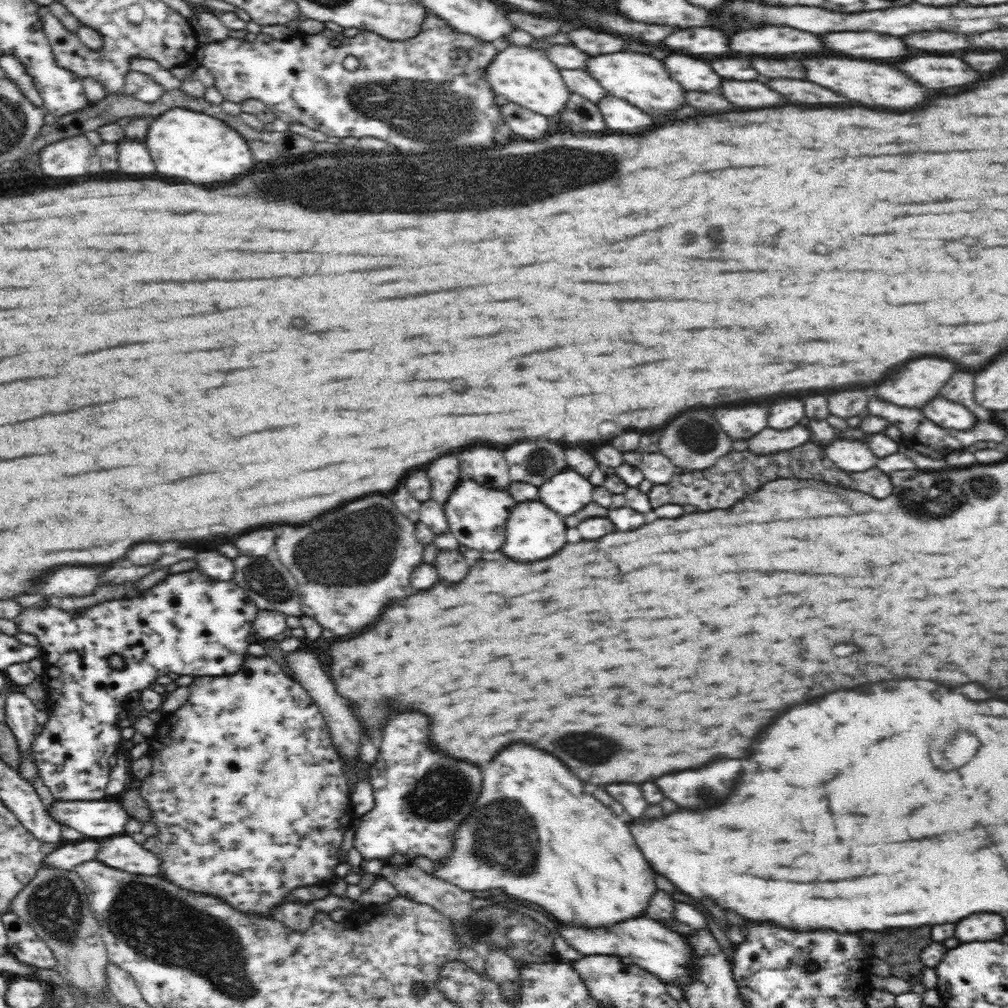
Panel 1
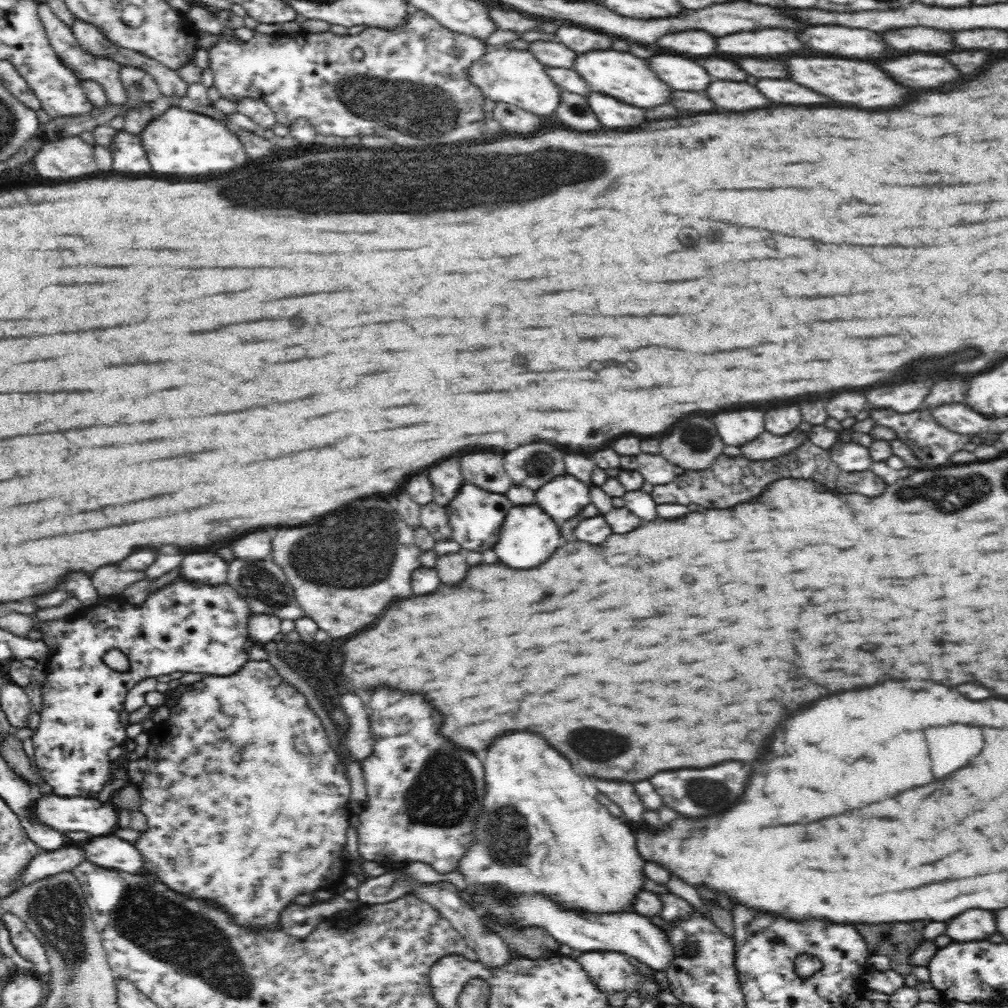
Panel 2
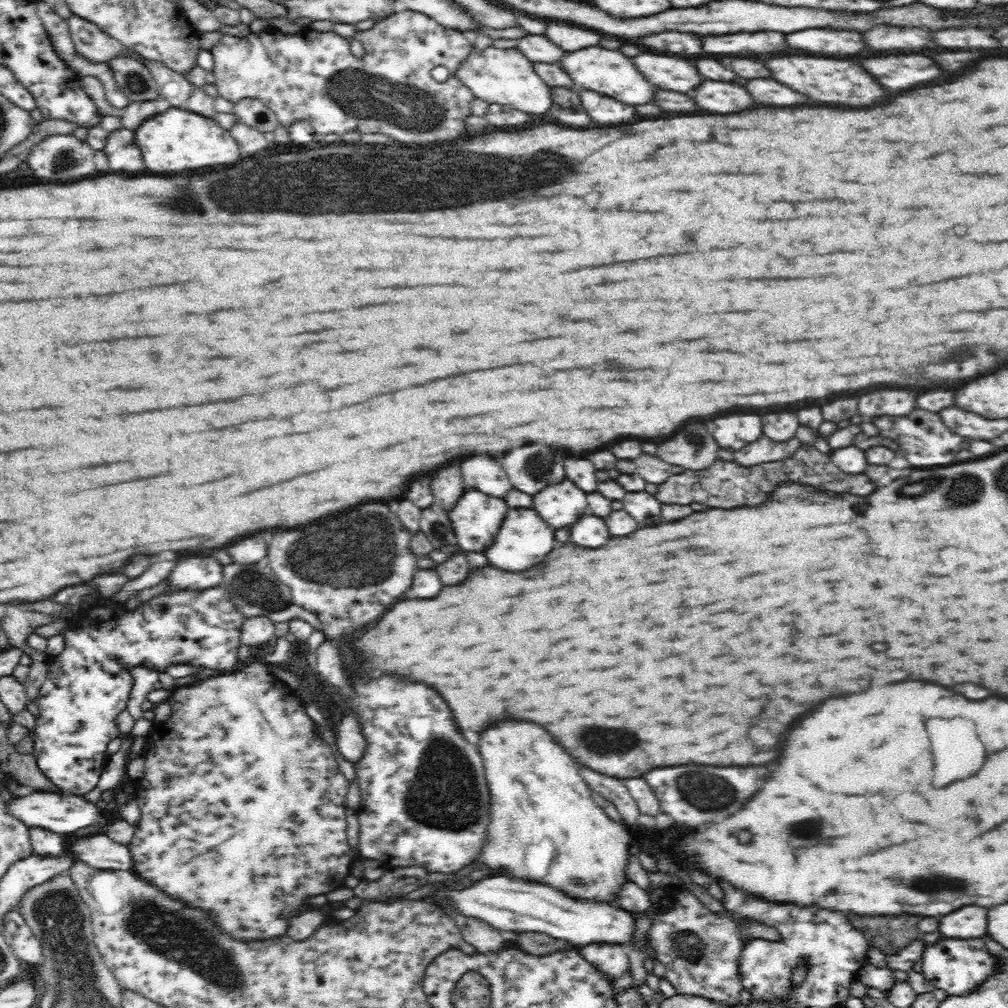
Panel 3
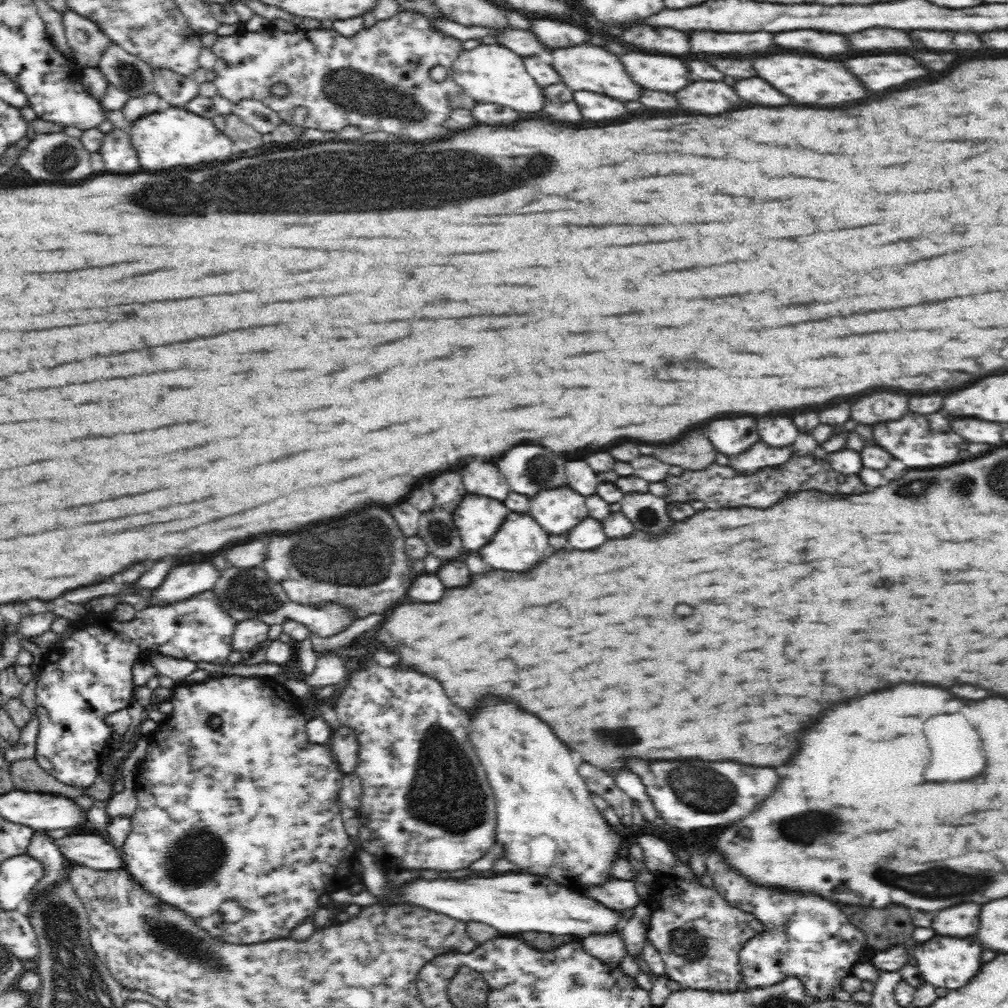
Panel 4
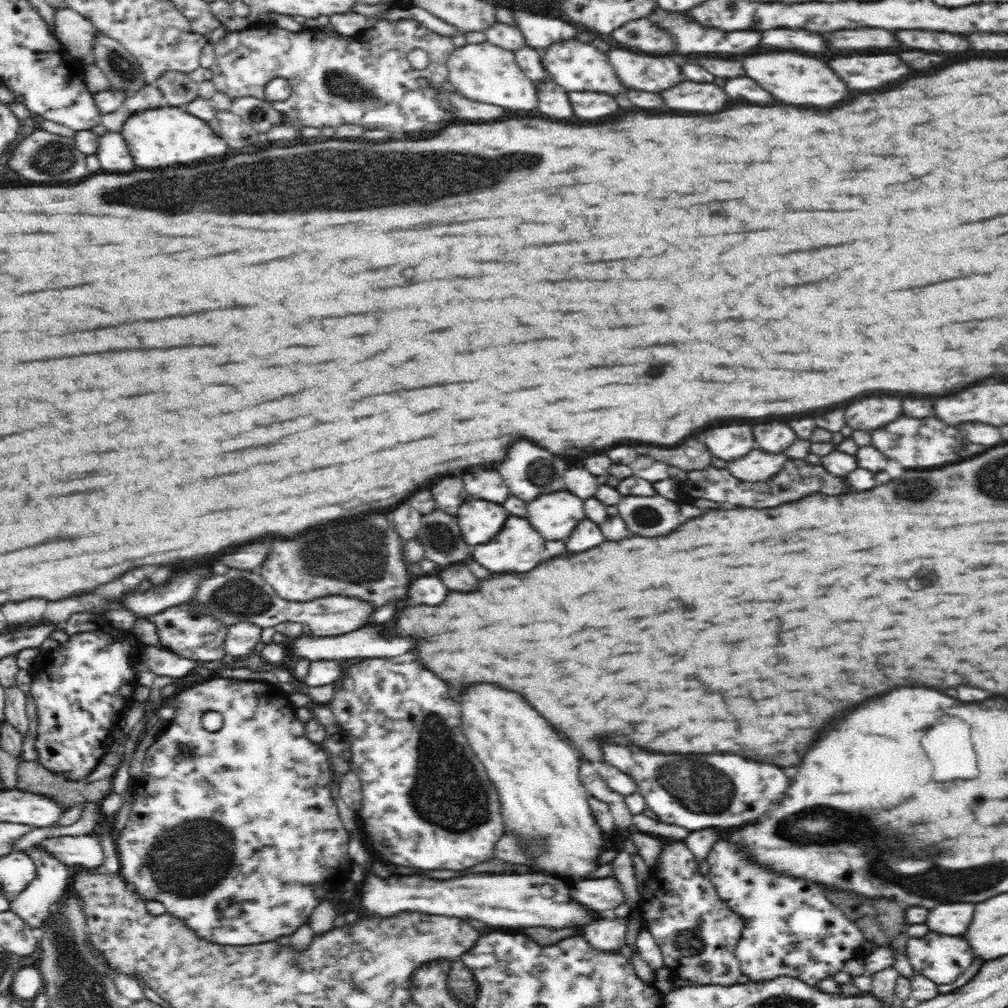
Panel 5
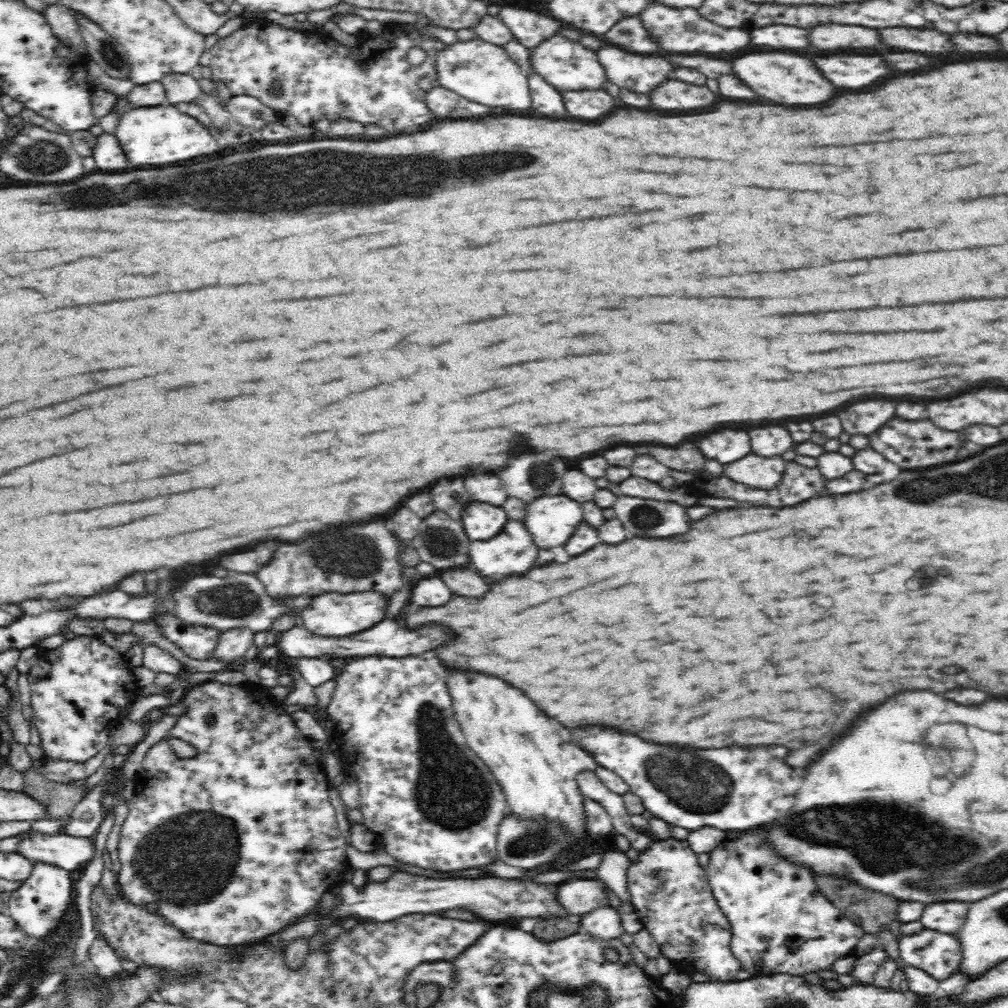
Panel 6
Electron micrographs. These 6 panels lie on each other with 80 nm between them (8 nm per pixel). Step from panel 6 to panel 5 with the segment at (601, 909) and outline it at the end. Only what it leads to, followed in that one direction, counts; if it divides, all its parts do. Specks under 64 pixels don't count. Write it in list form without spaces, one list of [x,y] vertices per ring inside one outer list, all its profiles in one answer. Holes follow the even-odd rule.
[[[611,913],[598,914],[581,926],[581,932],[592,946],[609,951],[625,944],[627,924]]]

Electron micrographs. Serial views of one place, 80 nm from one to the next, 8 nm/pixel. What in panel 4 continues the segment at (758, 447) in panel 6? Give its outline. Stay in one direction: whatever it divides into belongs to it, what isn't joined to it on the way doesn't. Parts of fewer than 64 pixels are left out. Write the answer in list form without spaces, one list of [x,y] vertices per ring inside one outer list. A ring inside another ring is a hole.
[[[764,418],[756,428],[760,441],[772,449],[791,446],[798,436],[790,418]]]

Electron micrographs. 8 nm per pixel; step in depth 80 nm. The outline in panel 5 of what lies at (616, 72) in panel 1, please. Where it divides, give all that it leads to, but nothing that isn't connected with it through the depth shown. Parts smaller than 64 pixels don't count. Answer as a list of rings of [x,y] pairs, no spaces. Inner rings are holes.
[[[560,39],[554,44],[544,48],[544,54],[540,58],[540,63],[544,72],[548,72],[554,84],[558,84],[562,90],[566,92],[584,92],[584,90],[592,90],[592,92],[606,92],[606,94],[616,94],[618,88],[622,88],[610,68],[610,64],[606,62],[604,54],[588,44],[582,44],[578,40]]]

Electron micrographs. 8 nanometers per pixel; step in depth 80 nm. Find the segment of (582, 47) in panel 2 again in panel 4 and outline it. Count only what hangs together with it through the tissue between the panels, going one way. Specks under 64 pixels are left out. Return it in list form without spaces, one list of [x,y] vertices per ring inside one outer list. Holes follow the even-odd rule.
[[[538,15],[530,16],[530,31],[537,42],[553,49],[556,47],[567,47],[576,43],[586,42],[586,32],[580,30],[574,24],[566,24],[569,20],[544,20]]]

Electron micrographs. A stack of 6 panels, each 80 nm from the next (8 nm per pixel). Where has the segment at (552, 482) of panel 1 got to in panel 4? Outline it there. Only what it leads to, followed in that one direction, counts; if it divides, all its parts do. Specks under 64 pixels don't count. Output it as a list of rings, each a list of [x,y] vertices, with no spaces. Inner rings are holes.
[[[570,488],[548,490],[530,500],[530,516],[548,536],[564,536],[588,516],[584,496]]]

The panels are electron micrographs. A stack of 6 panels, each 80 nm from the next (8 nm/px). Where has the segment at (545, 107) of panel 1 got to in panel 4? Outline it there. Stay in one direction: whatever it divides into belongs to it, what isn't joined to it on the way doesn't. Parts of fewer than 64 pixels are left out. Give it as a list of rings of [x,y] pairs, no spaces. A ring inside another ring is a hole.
[[[482,44],[471,49],[462,49],[451,68],[454,83],[478,103],[510,106],[518,112],[538,112],[544,106],[542,88],[526,73],[522,58],[498,44]]]

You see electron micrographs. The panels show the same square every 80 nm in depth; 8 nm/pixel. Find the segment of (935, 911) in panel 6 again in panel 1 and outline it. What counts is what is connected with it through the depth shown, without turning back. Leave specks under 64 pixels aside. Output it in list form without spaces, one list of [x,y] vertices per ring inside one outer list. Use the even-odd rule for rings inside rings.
[[[970,914],[956,922],[954,936],[960,942],[998,940],[1004,934],[1004,922],[998,914]]]

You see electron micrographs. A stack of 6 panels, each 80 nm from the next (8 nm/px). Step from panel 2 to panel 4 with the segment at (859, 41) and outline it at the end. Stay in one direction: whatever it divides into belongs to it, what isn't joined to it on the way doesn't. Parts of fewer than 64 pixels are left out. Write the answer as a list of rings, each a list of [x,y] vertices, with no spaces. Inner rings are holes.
[[[790,30],[790,32],[774,32],[772,42],[790,50],[804,50],[822,56],[842,54],[848,50],[848,44],[840,34],[816,32],[816,30]]]

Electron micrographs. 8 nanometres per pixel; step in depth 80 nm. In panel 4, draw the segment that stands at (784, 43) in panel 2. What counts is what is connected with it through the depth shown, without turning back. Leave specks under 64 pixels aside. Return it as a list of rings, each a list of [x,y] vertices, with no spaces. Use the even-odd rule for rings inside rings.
[[[690,30],[686,32],[692,54],[750,54],[766,52],[774,44],[768,32],[712,32],[712,30]]]

